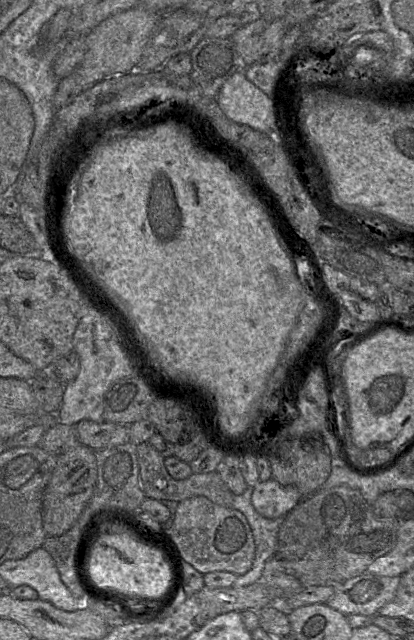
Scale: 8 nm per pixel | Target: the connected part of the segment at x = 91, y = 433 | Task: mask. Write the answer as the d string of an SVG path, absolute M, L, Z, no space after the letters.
M82 420L74 426L78 442L93 449L101 450L129 442L129 426L110 422Z

